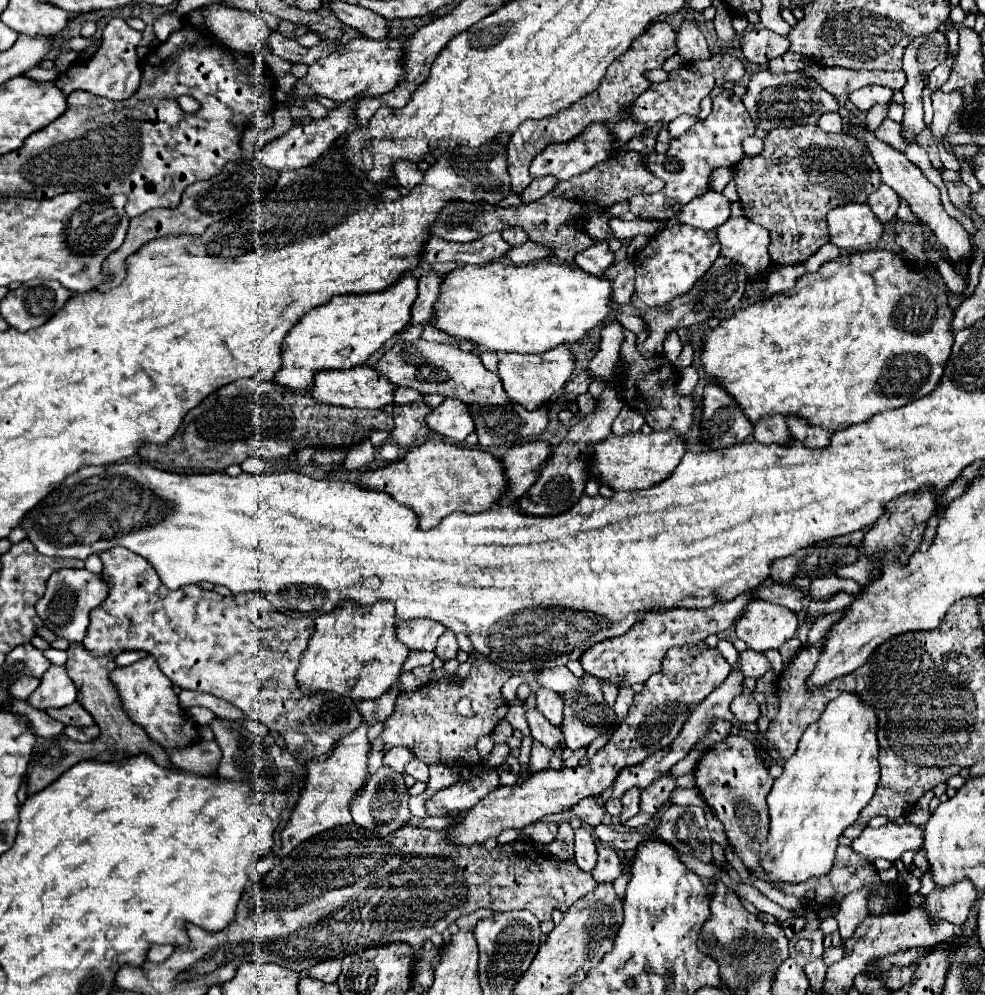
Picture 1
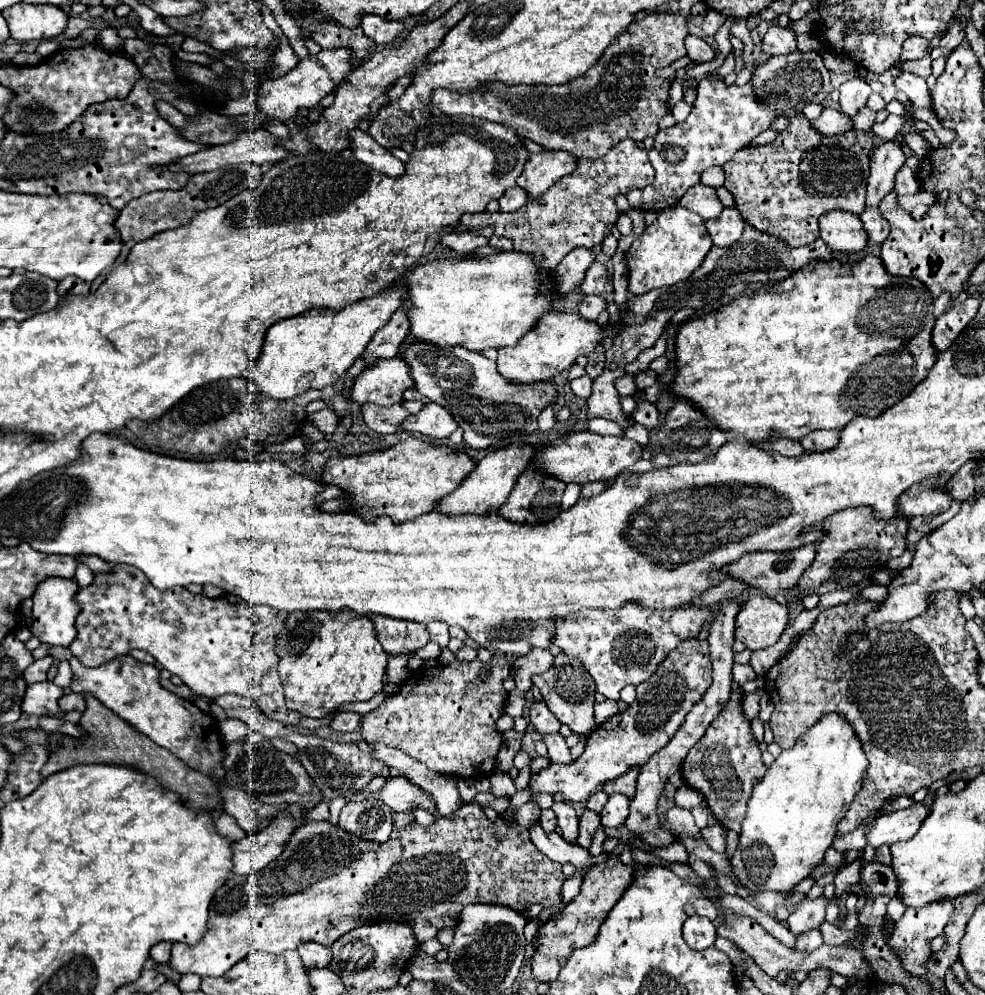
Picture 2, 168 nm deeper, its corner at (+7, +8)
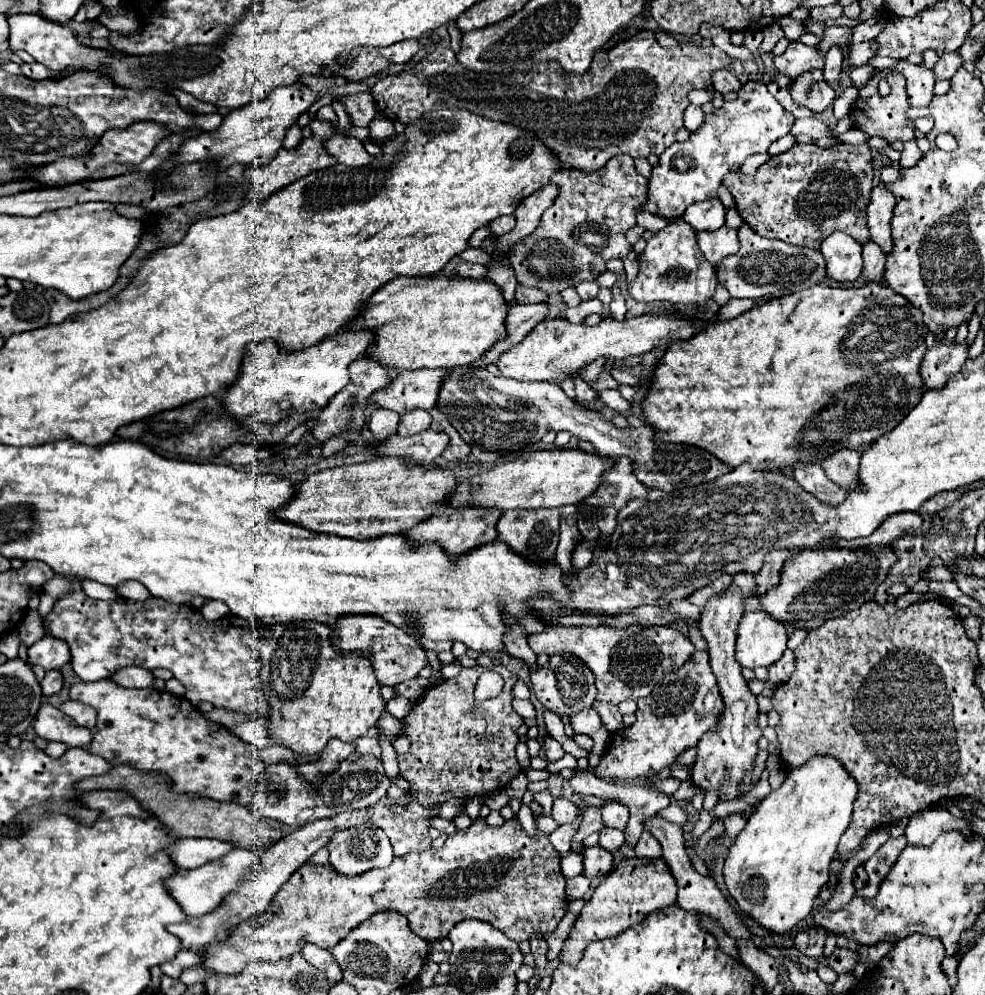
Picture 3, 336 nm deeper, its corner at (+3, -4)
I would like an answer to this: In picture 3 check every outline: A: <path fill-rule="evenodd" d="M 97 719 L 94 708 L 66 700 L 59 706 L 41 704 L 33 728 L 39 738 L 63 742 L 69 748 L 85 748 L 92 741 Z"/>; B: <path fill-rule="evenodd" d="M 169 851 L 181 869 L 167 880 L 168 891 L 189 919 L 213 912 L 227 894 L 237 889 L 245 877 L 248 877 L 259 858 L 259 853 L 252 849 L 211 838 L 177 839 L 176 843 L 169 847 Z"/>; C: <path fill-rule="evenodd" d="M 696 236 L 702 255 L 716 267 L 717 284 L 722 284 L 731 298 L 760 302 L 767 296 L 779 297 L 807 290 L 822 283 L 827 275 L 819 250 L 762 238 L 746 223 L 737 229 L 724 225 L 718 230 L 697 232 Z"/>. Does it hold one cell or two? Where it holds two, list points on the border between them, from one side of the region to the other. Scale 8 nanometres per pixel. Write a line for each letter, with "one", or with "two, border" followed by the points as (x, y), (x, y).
A: two, border (58, 706), (69, 719), (91, 730)
B: two, border (237, 847), (234, 847), (218, 859), (208, 861), (197, 867), (181, 869)
C: two, border (737, 229), (737, 250), (722, 258), (714, 266)

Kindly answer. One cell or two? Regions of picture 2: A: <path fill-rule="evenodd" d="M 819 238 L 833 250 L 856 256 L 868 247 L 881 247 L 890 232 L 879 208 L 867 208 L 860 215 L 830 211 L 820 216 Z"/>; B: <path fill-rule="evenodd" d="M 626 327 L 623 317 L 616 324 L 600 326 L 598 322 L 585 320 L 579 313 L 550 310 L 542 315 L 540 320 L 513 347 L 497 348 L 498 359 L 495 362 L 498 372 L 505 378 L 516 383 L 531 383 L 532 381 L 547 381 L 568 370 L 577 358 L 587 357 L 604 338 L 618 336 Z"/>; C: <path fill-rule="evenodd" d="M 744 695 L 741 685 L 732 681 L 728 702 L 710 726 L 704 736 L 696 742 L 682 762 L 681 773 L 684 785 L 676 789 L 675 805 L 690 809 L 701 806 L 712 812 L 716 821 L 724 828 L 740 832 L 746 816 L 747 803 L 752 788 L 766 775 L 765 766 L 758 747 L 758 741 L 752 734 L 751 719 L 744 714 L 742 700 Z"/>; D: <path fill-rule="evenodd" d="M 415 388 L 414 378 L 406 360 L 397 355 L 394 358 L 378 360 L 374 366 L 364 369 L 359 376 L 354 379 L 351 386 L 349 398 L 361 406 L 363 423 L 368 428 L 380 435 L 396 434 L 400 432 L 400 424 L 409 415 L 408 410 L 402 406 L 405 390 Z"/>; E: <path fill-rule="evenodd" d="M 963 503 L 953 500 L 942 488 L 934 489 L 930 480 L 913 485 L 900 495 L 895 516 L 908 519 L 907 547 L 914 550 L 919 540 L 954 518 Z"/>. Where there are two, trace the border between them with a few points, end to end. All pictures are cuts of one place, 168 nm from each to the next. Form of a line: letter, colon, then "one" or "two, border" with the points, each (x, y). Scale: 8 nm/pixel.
A: two, border (859, 215), (860, 223), (867, 236), (867, 245)
B: one
C: two, border (684, 783), (697, 789), (702, 794), (709, 809)
D: two, border (400, 403), (382, 406), (367, 402), (362, 405)
E: two, border (952, 499), (949, 506), (939, 513), (925, 516), (918, 515), (908, 519)

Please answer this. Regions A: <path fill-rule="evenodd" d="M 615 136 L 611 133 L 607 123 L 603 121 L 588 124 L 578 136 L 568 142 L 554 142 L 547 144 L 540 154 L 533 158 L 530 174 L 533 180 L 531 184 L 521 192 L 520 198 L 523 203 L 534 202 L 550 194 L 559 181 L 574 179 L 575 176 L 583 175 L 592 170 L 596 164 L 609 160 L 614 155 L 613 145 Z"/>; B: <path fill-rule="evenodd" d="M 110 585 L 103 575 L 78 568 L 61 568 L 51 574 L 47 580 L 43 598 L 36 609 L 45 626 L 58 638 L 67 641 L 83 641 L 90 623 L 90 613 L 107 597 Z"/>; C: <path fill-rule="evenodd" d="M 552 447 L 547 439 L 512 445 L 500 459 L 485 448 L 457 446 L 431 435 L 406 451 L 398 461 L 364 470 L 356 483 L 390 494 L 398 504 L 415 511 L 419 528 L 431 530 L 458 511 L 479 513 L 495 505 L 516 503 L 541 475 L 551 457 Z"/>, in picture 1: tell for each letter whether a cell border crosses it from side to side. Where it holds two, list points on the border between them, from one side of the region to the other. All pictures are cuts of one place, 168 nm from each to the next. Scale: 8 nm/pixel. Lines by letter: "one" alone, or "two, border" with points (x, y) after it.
A: two, border (533, 179), (551, 174), (560, 180)
B: one
C: two, border (501, 459), (508, 480), (508, 489), (497, 502), (498, 504)

